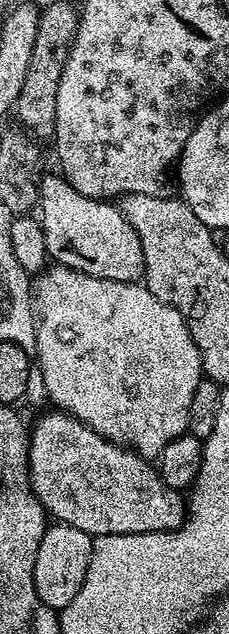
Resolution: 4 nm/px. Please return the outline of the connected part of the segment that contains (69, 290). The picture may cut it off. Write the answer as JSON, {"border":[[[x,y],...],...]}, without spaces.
{"border":[[[52,263],[38,273],[33,284],[33,307],[35,310],[35,351],[34,359],[37,361],[37,376],[43,379],[43,388],[52,400],[56,409],[76,416],[85,426],[89,426],[97,434],[114,444],[124,445],[144,458],[157,458],[173,442],[173,438],[184,435],[188,431],[187,423],[190,420],[190,403],[193,394],[198,388],[199,381],[204,379],[201,354],[189,334],[189,326],[185,326],[185,318],[173,310],[173,306],[165,306],[161,298],[157,298],[147,289],[146,283],[113,282],[105,278],[93,278],[84,272],[67,268],[64,264]]]}

